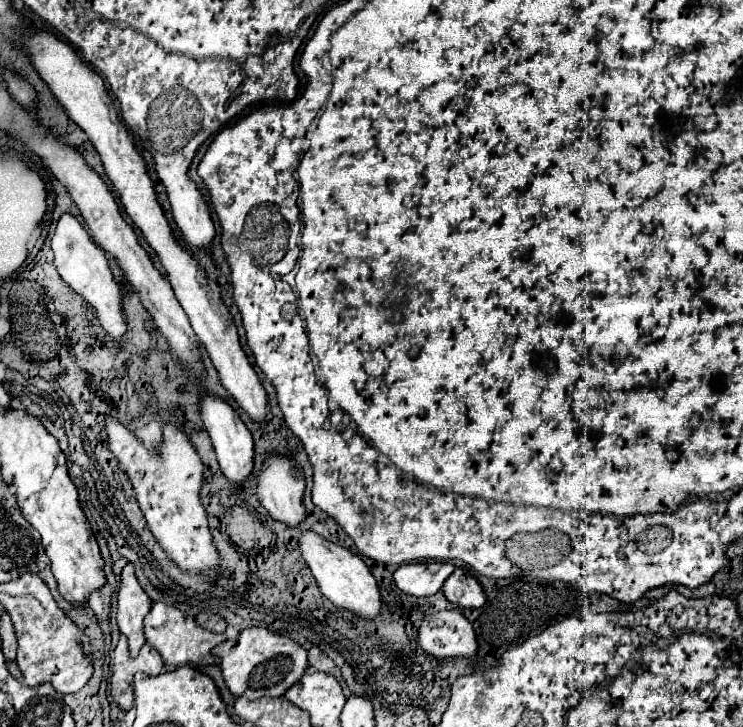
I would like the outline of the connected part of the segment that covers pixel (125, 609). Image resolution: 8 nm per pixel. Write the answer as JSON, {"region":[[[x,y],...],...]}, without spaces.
{"region":[[[127,563],[121,571],[121,585],[119,585],[119,615],[117,615],[117,625],[123,635],[129,639],[129,651],[133,657],[137,657],[139,649],[145,643],[145,633],[143,633],[143,619],[151,609],[151,599],[139,585],[133,565]]]}

